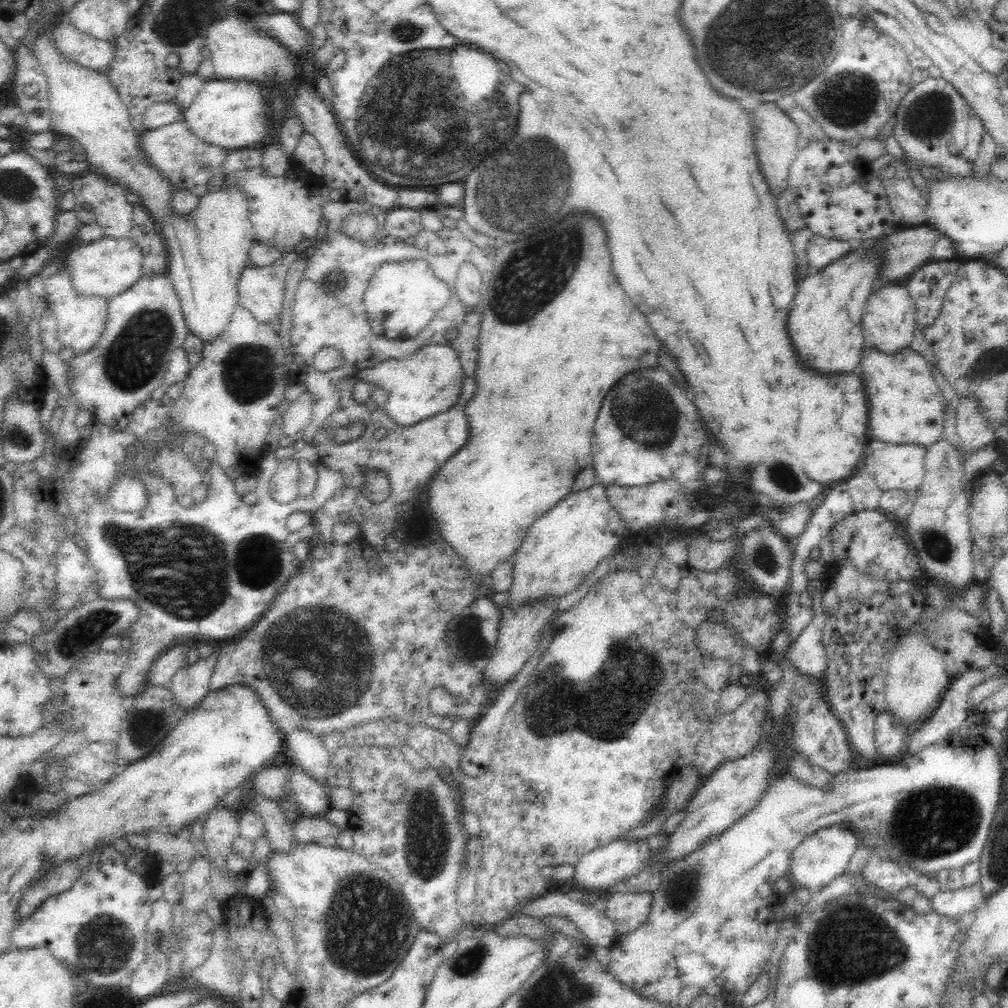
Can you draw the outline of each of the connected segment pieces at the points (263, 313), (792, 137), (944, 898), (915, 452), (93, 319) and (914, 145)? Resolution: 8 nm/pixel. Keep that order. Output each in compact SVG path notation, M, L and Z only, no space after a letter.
M300 250L278 253L278 259L274 263L261 267L250 264L240 274L237 284L239 305L248 309L258 323L270 323L280 327L285 323L289 300L285 292L287 272L300 255Z
M776 104L758 106L754 110L754 124L756 124L756 130L760 130L756 134L756 156L760 158L760 170L762 170L764 178L768 180L771 192L776 195L780 193L782 188L788 186L789 166L796 158L796 152L799 148L797 145L798 128L792 124L790 117L782 112L782 108L780 110L776 108Z
M951 880L951 888L928 891L932 901L932 911L952 918L967 921L979 907L982 899L982 889L979 882L974 885L962 886Z
M872 440L864 448L864 462L877 488L910 493L924 478L926 448L918 445L893 445Z
M48 262L45 280L46 308L57 320L56 338L62 343L66 356L90 350L98 342L108 320L108 298L84 296L72 286L72 275L65 265Z
M918 76L892 118L892 122L886 124L890 130L886 132L886 137L892 147L905 150L911 158L923 164L939 166L941 172L951 172L963 178L970 175L980 149L976 138L982 130L976 114L962 94L942 76Z

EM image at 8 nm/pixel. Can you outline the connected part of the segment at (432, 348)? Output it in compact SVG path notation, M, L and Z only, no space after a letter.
M427 344L412 355L402 359L386 358L383 362L358 370L356 375L370 387L374 394L373 402L382 406L392 421L410 426L456 404L464 382L464 371L458 360L458 354L451 345Z

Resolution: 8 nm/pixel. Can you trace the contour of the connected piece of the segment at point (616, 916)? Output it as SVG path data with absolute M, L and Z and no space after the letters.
M647 892L614 893L606 899L604 913L619 935L632 932L646 922L652 908L652 895Z

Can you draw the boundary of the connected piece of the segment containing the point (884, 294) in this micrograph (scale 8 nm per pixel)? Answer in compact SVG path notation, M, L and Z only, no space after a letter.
M903 282L882 284L884 288L876 290L861 316L862 332L865 336L866 348L879 350L883 354L898 354L910 344L915 335L916 307Z

